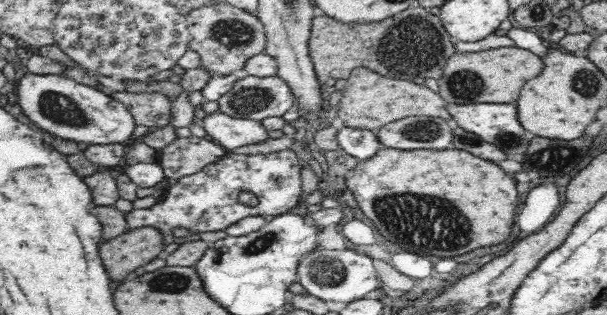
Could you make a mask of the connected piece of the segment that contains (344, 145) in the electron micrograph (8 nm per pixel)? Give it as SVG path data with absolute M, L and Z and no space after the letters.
M339 126L337 138L340 147L349 155L360 161L366 161L383 148L376 132L366 129L352 129Z

